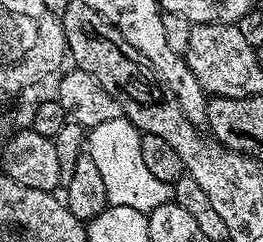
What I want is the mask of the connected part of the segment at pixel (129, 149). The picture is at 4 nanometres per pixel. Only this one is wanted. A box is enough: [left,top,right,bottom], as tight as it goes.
[87,115,170,214]

